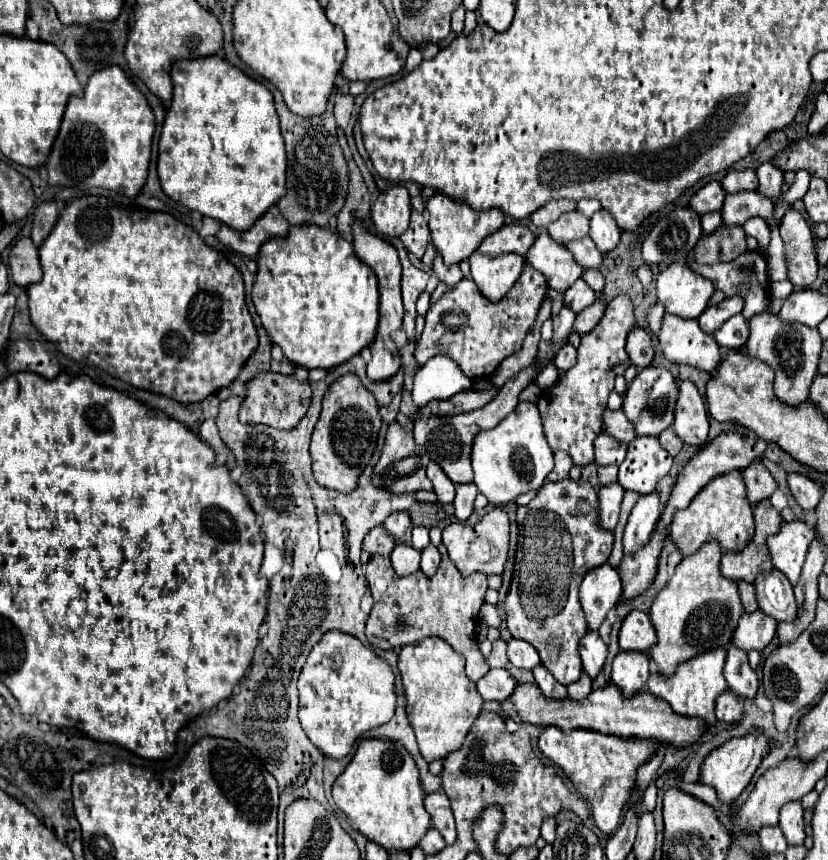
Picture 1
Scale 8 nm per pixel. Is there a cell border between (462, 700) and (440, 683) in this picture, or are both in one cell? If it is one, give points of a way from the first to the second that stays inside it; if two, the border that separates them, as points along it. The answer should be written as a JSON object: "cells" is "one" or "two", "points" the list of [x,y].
{"cells":"one","points":[[444,702]]}

